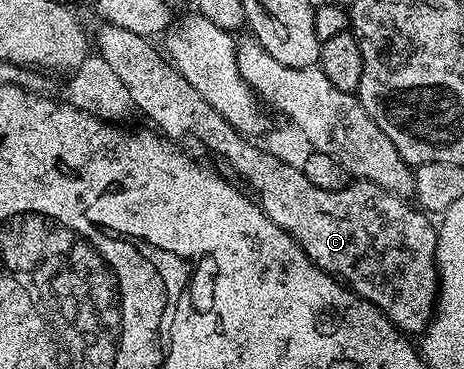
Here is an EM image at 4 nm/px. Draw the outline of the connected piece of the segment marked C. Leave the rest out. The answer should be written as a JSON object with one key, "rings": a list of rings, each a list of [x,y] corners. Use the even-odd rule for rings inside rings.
{"rings":[[[109,23],[101,27],[103,29],[98,33],[98,41],[96,37],[96,53],[116,71],[118,78],[128,89],[133,108],[139,109],[157,132],[175,143],[199,141],[208,152],[223,157],[246,180],[245,188],[253,194],[264,212],[272,219],[272,223],[279,225],[285,233],[292,234],[315,265],[320,266],[326,273],[334,274],[356,296],[371,301],[403,333],[425,333],[434,318],[438,299],[438,231],[435,222],[430,222],[433,220],[421,208],[407,203],[398,194],[390,193],[371,181],[355,180],[340,191],[324,191],[320,187],[312,187],[312,183],[308,183],[308,179],[302,174],[301,168],[281,162],[276,156],[266,153],[261,144],[238,132],[224,115],[220,115],[220,111],[216,111],[216,107],[212,107],[212,103],[208,103],[208,99],[204,99],[196,88],[188,83],[184,75],[178,73],[161,52],[158,54],[149,45],[146,37]]]}

